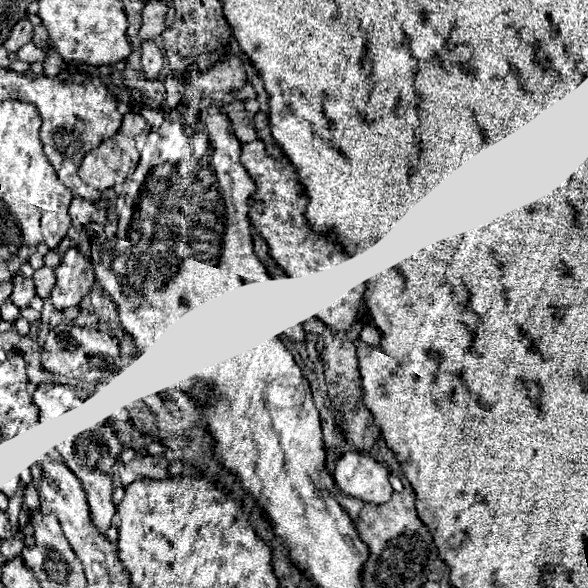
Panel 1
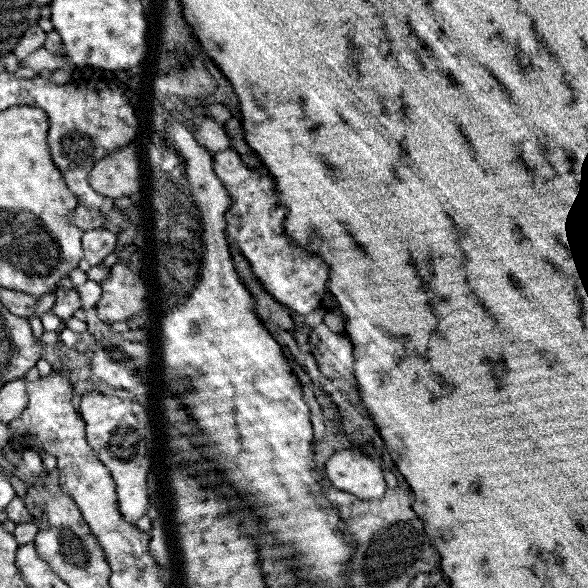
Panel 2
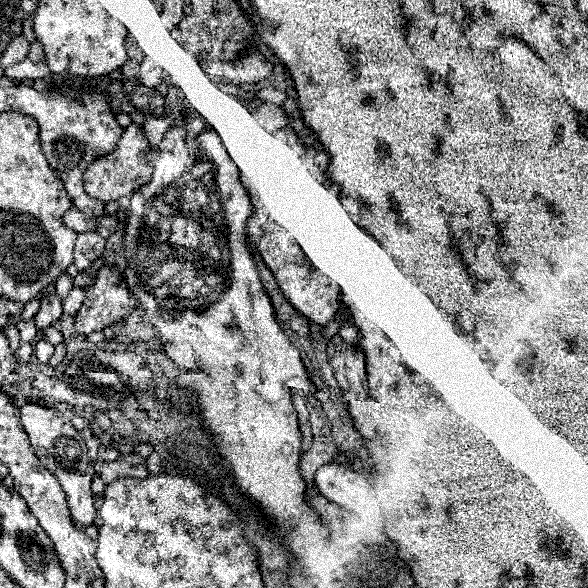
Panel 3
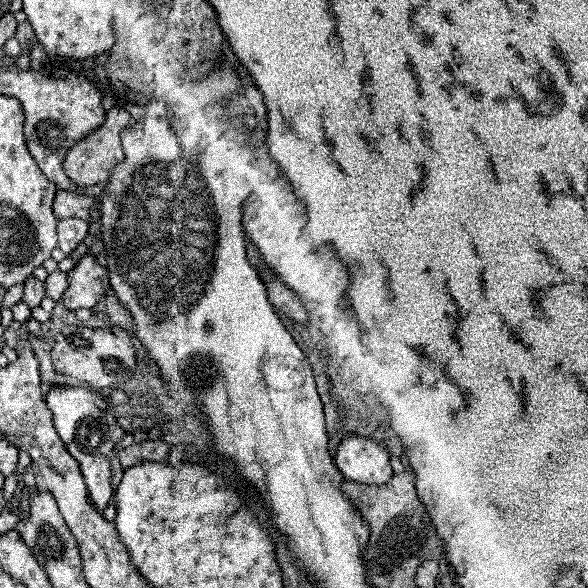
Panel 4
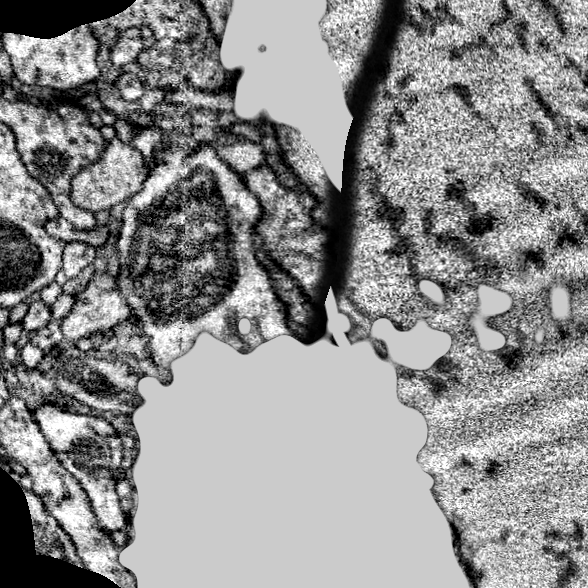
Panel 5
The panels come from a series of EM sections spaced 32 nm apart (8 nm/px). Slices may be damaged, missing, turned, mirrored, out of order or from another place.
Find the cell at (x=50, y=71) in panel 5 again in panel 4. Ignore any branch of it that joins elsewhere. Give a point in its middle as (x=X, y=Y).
(x=63, y=0)

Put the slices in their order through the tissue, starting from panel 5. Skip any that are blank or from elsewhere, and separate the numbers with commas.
5, 3, 2, 1, 4

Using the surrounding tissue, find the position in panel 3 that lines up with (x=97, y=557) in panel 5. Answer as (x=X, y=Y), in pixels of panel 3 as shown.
(x=72, y=553)

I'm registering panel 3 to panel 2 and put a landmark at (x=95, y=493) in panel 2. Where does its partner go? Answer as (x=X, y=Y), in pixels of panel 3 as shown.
(x=48, y=501)

